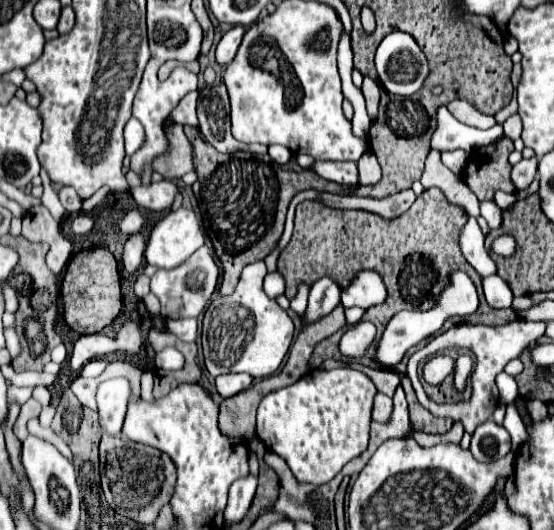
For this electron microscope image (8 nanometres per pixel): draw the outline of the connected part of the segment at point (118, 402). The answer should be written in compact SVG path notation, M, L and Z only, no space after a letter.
M126 378L106 380L98 388L98 414L100 424L108 434L118 434L122 430L126 406L130 402L132 390Z

